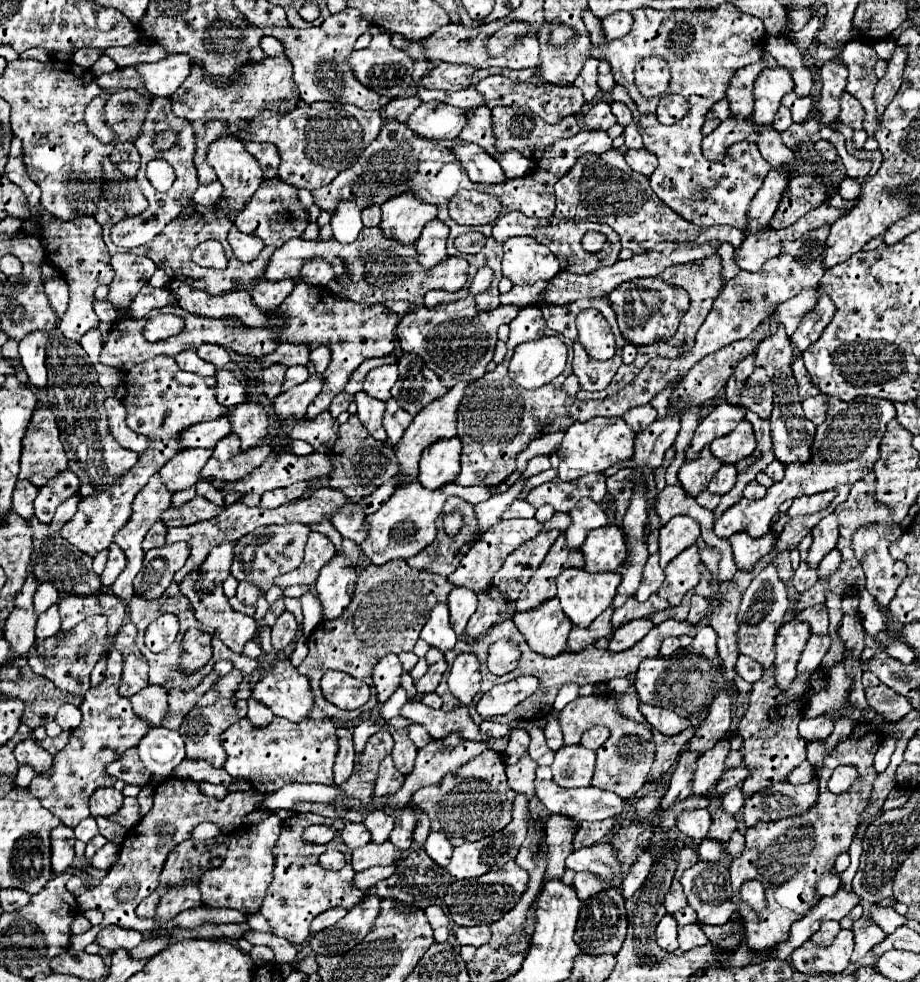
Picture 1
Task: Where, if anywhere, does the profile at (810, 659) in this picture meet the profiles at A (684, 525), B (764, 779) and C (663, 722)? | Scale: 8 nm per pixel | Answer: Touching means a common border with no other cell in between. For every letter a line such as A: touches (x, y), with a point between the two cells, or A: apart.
A: apart
B: touches (808, 672)
C: apart

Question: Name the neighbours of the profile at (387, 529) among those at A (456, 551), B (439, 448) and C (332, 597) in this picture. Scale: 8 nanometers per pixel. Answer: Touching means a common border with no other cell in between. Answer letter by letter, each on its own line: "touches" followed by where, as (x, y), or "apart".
A: touches (456, 496)
B: touches (434, 489)
C: touches (359, 549)

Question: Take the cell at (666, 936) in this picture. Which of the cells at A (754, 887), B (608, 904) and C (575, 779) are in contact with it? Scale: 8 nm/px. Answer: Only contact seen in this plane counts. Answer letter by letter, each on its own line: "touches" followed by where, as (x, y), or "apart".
A: apart
B: apart
C: apart

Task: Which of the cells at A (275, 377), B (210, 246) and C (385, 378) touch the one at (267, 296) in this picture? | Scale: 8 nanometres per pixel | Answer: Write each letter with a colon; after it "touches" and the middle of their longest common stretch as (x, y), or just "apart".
A: apart
B: apart
C: apart

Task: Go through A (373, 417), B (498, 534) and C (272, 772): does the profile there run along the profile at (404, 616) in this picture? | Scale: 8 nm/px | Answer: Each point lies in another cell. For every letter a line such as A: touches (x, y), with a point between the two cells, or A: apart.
A: apart
B: touches (450, 581)
C: touches (322, 719)

